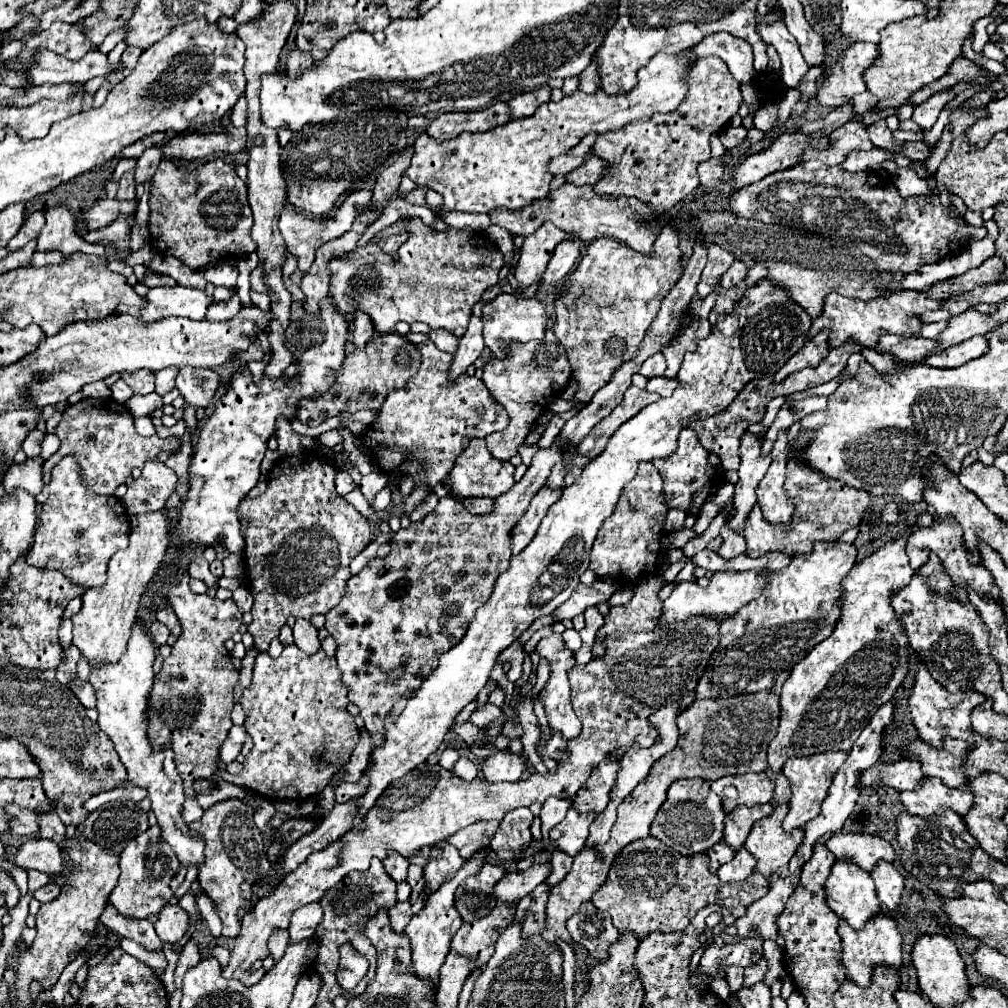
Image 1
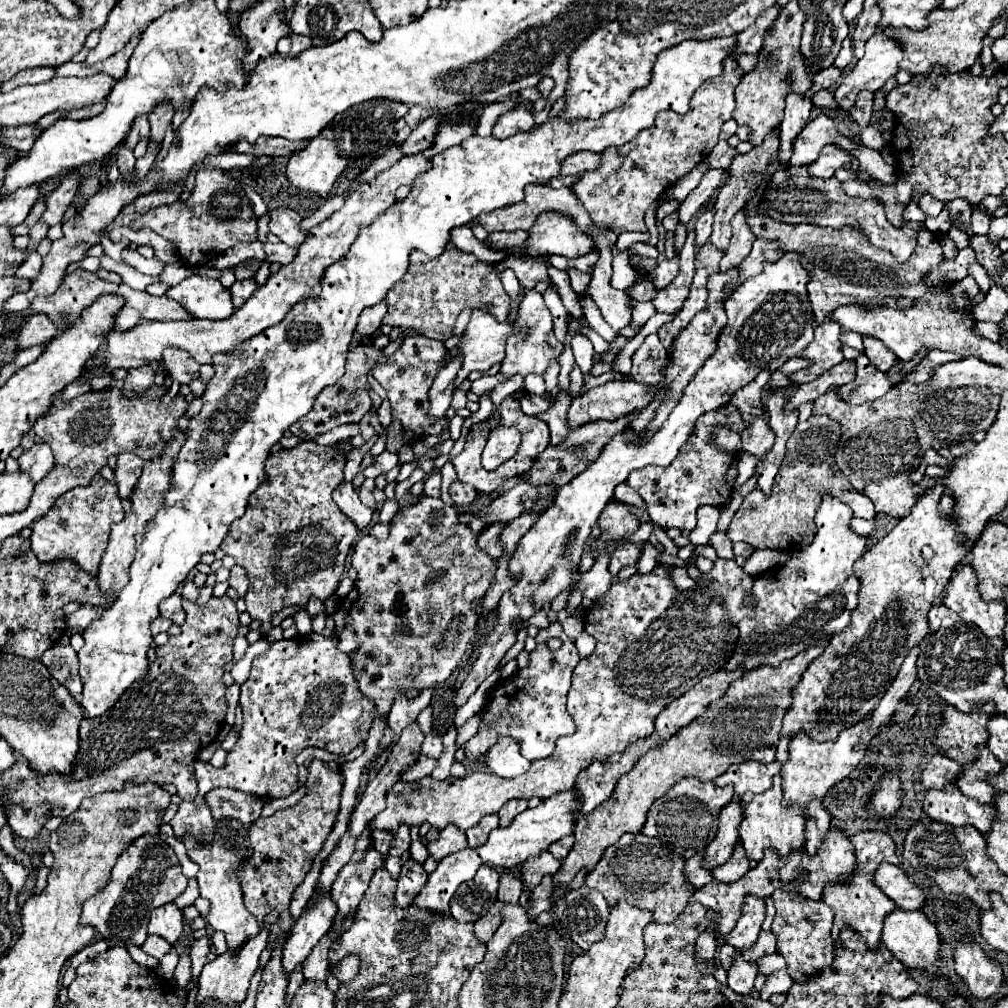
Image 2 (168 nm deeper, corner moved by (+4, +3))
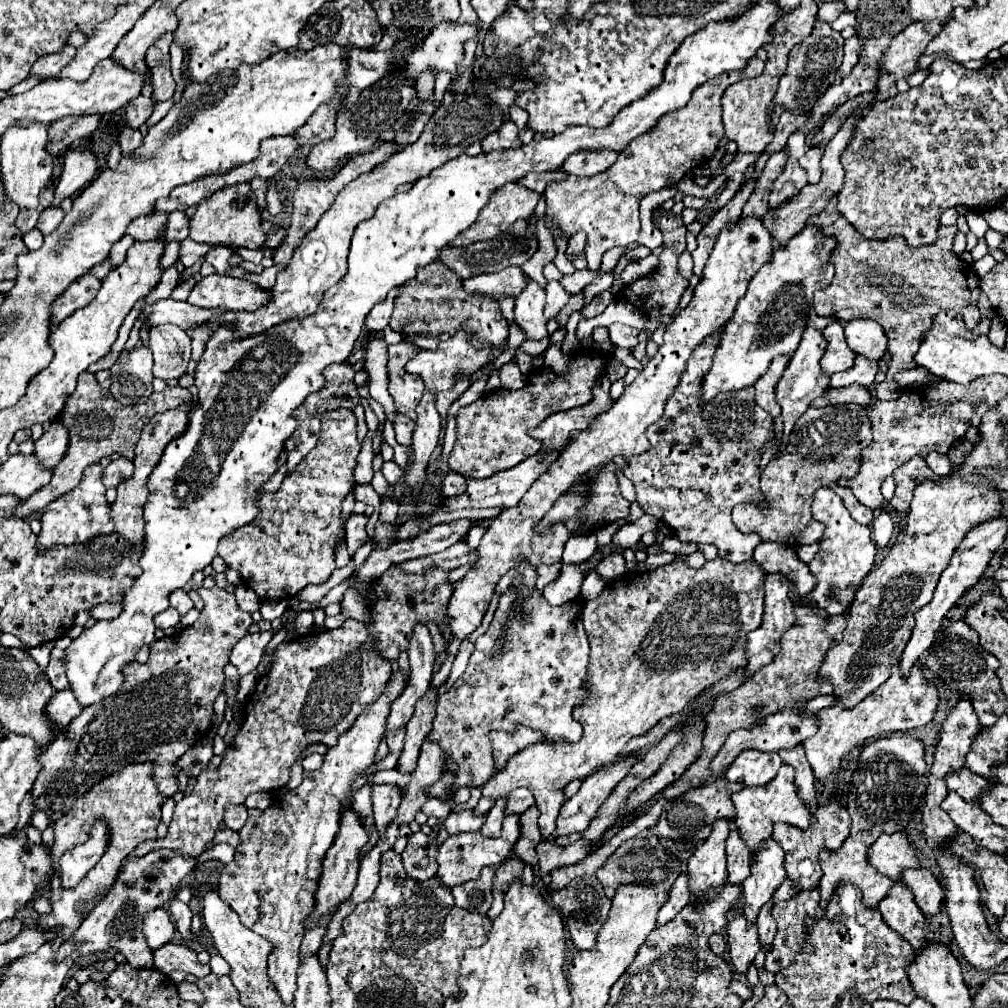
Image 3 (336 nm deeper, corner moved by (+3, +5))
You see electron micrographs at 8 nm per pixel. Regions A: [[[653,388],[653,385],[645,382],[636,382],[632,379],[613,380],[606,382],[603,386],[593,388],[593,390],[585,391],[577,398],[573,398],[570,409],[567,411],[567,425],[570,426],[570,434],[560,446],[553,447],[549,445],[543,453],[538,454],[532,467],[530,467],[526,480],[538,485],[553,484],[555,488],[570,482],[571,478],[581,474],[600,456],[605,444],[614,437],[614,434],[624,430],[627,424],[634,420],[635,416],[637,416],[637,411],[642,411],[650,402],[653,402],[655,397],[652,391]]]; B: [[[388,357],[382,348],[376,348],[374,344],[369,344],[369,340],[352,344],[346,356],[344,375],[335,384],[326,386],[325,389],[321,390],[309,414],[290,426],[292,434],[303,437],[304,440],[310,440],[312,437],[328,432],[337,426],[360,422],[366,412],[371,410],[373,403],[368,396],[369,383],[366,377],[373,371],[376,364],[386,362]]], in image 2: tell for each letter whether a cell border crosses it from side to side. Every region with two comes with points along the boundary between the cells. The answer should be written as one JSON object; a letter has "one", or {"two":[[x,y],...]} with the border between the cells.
{"A":{"two":[[635,412],[633,410],[630,411],[612,420],[590,421],[571,430]]},"B":"one"}

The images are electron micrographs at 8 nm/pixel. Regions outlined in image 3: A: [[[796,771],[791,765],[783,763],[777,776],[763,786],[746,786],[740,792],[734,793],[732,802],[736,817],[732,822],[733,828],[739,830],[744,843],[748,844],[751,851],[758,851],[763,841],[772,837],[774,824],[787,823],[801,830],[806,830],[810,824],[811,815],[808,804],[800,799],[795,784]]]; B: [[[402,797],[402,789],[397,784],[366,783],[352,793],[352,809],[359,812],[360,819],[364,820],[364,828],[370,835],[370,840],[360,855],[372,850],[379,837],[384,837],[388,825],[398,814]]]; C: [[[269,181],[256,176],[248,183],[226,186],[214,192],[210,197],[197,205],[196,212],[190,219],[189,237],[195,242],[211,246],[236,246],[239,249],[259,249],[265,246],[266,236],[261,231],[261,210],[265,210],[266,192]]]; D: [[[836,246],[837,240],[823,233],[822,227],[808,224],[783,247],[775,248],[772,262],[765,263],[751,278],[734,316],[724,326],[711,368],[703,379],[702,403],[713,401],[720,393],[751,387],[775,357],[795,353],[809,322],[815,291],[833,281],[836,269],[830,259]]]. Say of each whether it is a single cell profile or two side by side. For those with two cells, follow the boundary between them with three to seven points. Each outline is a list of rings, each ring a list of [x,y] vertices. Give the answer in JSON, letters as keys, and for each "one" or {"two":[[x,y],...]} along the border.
{"A":"one","B":{"two":[[372,784],[370,790],[371,815],[374,828],[379,836]]},"C":{"two":[[248,182],[254,196],[256,208],[259,211]]},"D":"one"}

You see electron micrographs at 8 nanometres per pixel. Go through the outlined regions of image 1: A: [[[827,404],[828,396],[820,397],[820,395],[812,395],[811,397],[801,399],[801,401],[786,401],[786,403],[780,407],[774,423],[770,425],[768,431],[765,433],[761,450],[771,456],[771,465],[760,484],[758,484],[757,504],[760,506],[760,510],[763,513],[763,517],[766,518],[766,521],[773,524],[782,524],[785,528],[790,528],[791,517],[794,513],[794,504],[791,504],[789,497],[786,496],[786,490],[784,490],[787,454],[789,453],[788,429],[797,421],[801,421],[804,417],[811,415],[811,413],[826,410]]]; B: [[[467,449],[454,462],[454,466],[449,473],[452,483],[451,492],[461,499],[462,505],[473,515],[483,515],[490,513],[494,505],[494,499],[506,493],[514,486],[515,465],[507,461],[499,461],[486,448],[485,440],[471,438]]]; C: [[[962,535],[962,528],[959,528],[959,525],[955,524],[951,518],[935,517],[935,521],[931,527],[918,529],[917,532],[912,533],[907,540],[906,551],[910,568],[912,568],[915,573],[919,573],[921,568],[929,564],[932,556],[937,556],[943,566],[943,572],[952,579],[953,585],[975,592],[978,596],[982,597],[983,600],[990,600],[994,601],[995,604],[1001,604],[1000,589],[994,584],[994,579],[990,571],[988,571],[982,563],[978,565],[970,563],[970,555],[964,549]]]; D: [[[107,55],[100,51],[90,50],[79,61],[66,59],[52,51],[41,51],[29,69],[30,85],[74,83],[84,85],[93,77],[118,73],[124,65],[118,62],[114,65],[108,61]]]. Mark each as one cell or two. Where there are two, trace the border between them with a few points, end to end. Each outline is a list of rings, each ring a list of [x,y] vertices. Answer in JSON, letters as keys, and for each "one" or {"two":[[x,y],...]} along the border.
{"A":{"two":[[787,430],[784,428],[775,436],[769,454]]},"B":{"two":[[461,499],[465,496],[488,495],[493,500]]},"C":"one","D":"one"}

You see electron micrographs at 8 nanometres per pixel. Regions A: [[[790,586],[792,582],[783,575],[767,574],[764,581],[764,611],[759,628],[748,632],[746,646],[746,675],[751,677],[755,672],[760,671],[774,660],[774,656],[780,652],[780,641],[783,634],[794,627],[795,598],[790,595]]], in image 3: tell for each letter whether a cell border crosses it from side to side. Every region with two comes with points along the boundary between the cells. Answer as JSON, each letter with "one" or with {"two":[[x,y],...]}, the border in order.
{"A":"one"}

